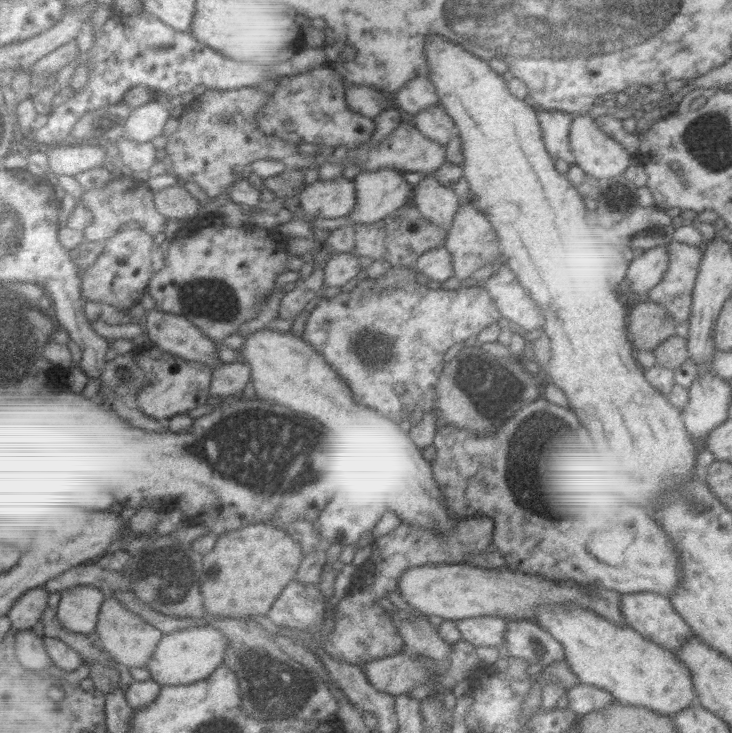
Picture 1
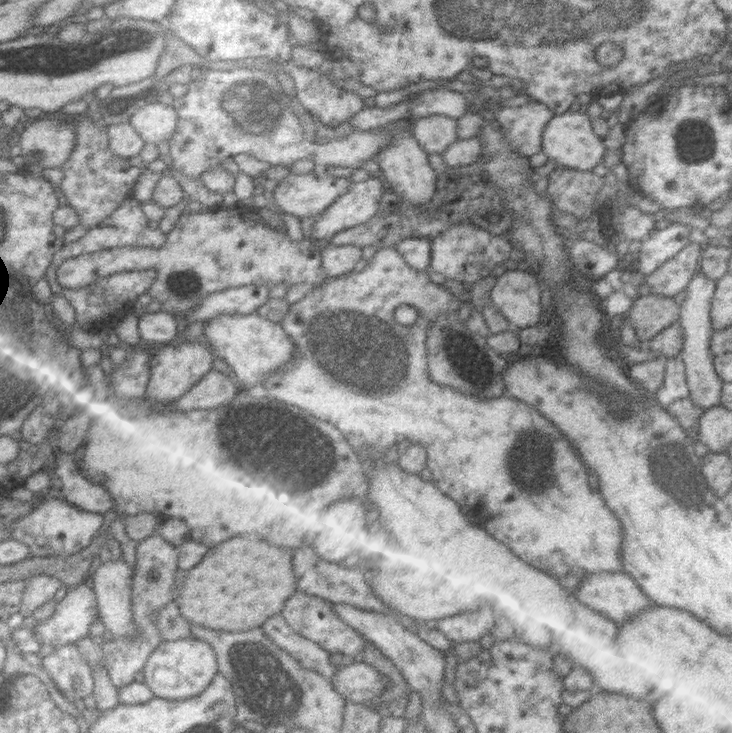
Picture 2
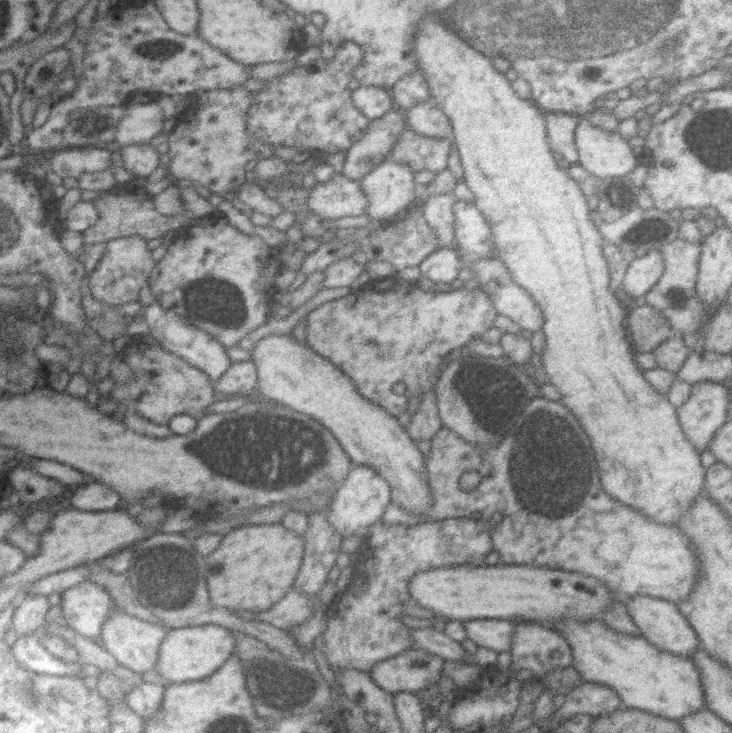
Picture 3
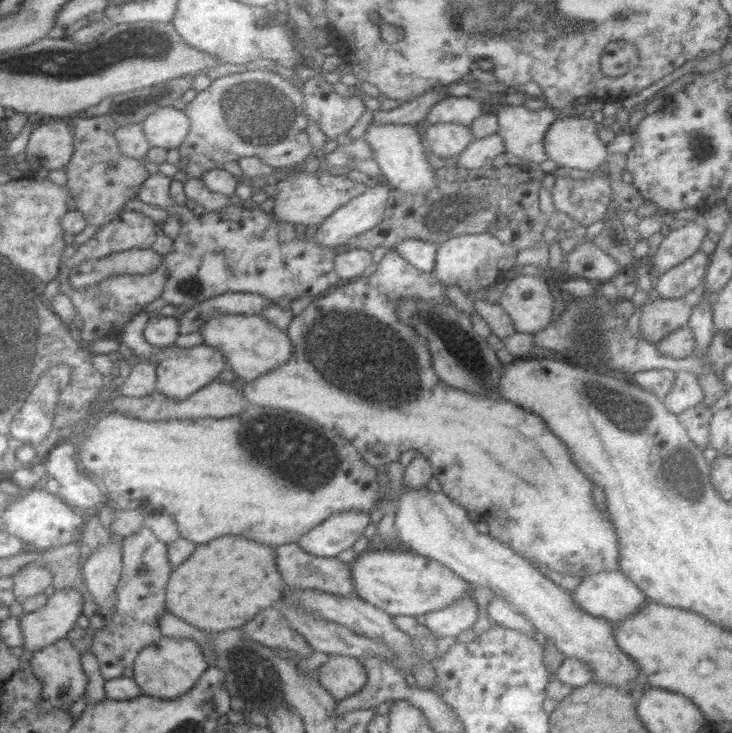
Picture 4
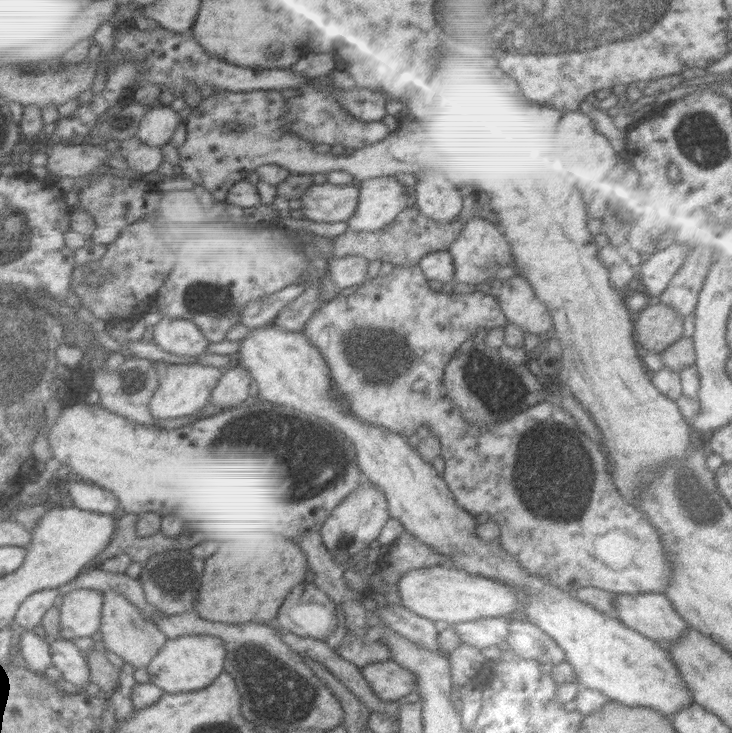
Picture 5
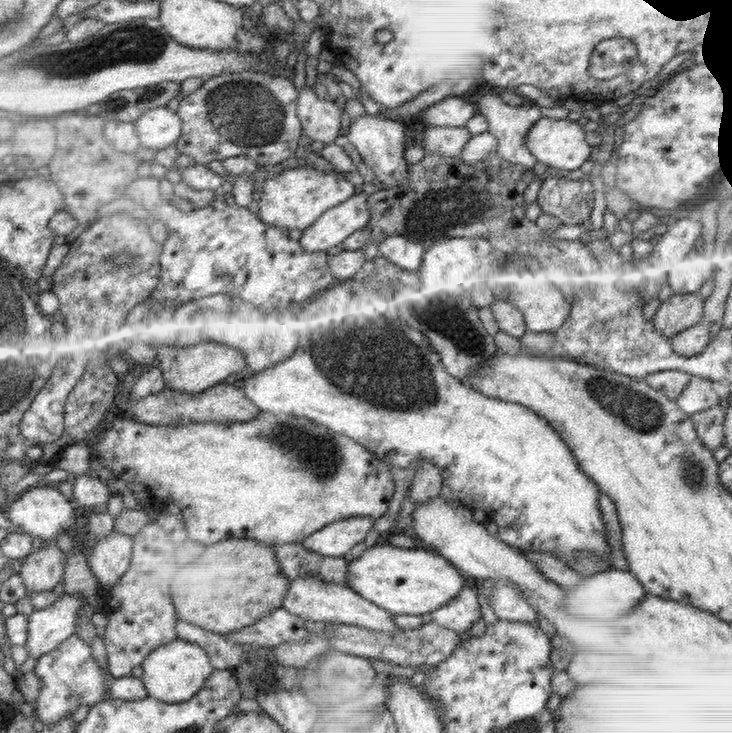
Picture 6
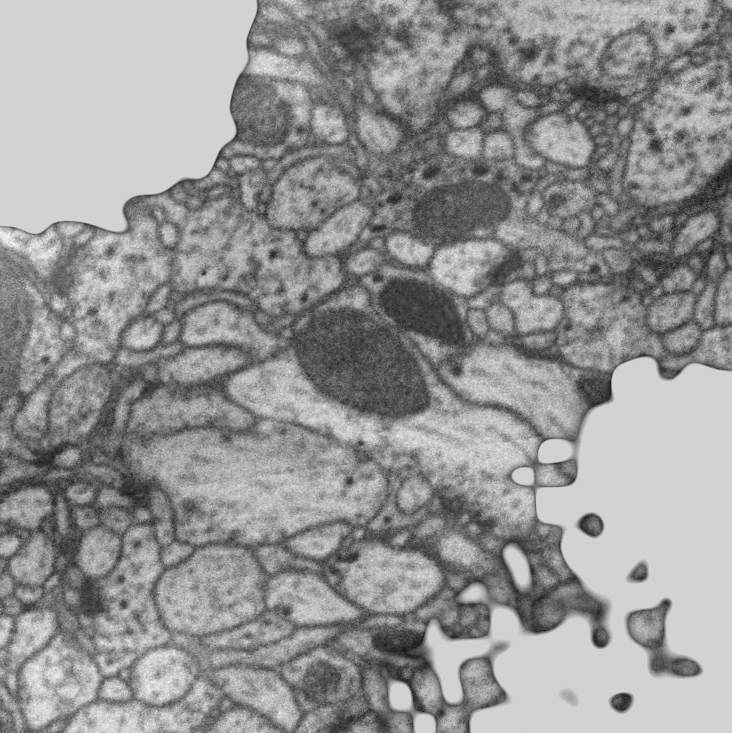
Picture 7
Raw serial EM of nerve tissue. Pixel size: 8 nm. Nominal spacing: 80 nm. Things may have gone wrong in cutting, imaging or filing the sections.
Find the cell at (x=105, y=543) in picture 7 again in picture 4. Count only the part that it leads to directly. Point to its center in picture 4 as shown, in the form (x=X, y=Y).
(x=103, y=570)

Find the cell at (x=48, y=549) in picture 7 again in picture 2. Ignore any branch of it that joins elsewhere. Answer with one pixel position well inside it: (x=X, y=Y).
(x=40, y=591)

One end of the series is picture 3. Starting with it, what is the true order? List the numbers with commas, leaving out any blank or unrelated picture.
3, 1, 5, 2, 4, 6, 7

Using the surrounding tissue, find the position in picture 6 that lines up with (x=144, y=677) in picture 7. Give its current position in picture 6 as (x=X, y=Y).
(x=155, y=676)

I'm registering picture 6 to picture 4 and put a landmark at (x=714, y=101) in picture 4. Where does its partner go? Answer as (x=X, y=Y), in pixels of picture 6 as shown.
(x=703, y=102)

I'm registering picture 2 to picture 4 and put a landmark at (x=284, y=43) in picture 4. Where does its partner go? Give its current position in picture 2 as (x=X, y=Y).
(x=276, y=38)

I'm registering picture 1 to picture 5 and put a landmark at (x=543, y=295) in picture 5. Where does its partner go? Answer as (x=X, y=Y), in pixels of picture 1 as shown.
(x=536, y=291)

